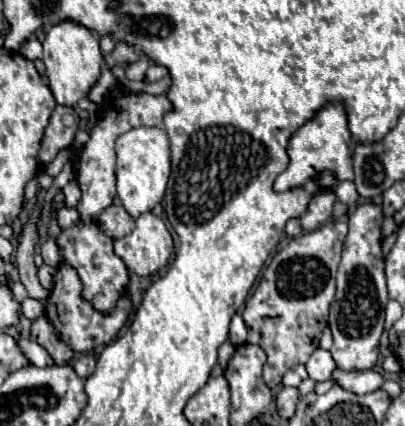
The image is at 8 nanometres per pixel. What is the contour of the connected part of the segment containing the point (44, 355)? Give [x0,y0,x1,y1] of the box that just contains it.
[17,337,53,367]

